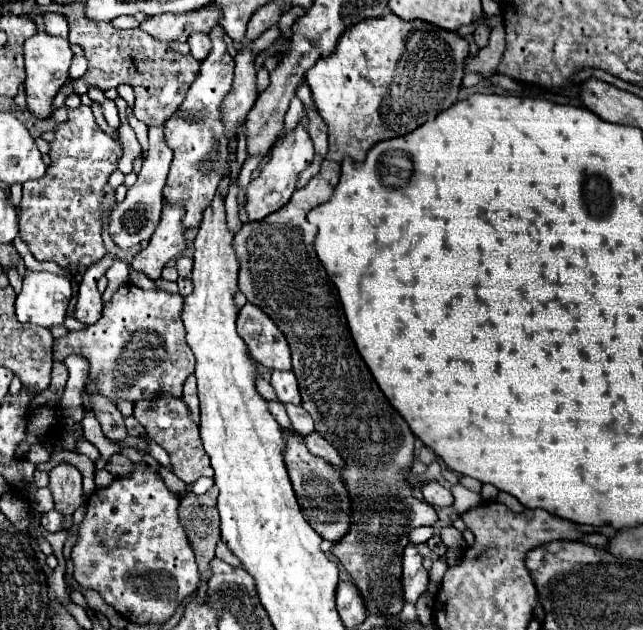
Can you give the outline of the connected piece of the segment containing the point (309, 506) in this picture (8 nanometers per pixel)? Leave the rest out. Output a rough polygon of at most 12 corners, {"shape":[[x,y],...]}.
{"shape":[[294,431],[286,469],[304,519],[322,539],[350,527],[340,469],[312,455]]}

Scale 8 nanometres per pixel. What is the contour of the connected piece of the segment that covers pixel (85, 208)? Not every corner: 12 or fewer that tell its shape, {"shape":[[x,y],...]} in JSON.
{"shape":[[68,109],[46,175],[22,185],[38,261],[106,255],[100,201],[122,147]]}

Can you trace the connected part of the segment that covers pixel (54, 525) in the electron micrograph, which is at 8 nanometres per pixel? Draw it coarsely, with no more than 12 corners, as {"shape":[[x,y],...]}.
{"shape":[[48,511],[40,525],[48,531],[62,531],[62,513]]}

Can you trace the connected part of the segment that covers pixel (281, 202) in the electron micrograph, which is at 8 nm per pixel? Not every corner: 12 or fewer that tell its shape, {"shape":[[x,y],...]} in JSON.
{"shape":[[302,125],[274,147],[246,189],[250,221],[290,201],[314,157]]}

